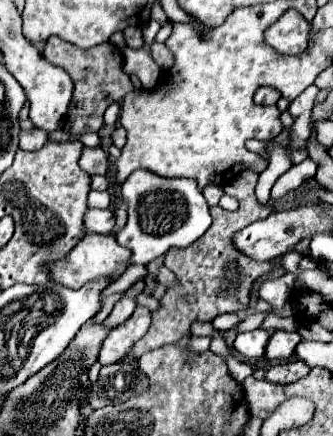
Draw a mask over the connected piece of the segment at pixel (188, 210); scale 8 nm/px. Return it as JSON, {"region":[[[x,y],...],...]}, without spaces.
{"region":[[[134,171],[122,185],[122,197],[128,203],[128,223],[116,241],[130,249],[130,265],[148,265],[172,247],[188,247],[212,223],[208,203],[194,179],[164,179],[150,171]]]}

